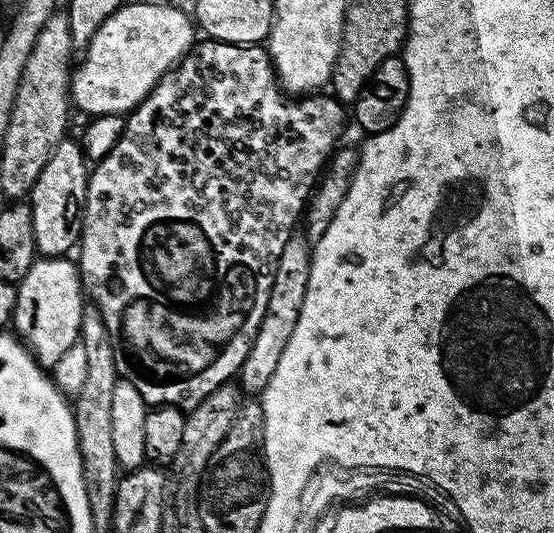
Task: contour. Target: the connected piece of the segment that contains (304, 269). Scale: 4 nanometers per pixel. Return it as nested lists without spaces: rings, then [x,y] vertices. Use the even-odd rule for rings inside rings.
[[[292,234],[282,249],[282,257],[278,257],[274,285],[270,285],[270,301],[266,301],[266,313],[262,313],[262,325],[258,325],[258,333],[250,345],[250,353],[246,353],[246,361],[238,372],[240,389],[245,396],[259,396],[266,389],[270,377],[274,377],[274,369],[278,369],[282,349],[286,349],[286,341],[290,341],[290,336],[294,334],[294,325],[298,325],[302,301],[306,301],[311,264],[312,247],[309,242],[303,234]]]

